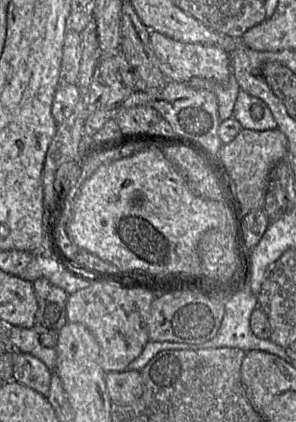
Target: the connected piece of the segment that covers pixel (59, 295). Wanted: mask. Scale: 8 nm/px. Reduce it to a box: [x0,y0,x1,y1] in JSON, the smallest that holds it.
[32,278,69,336]

